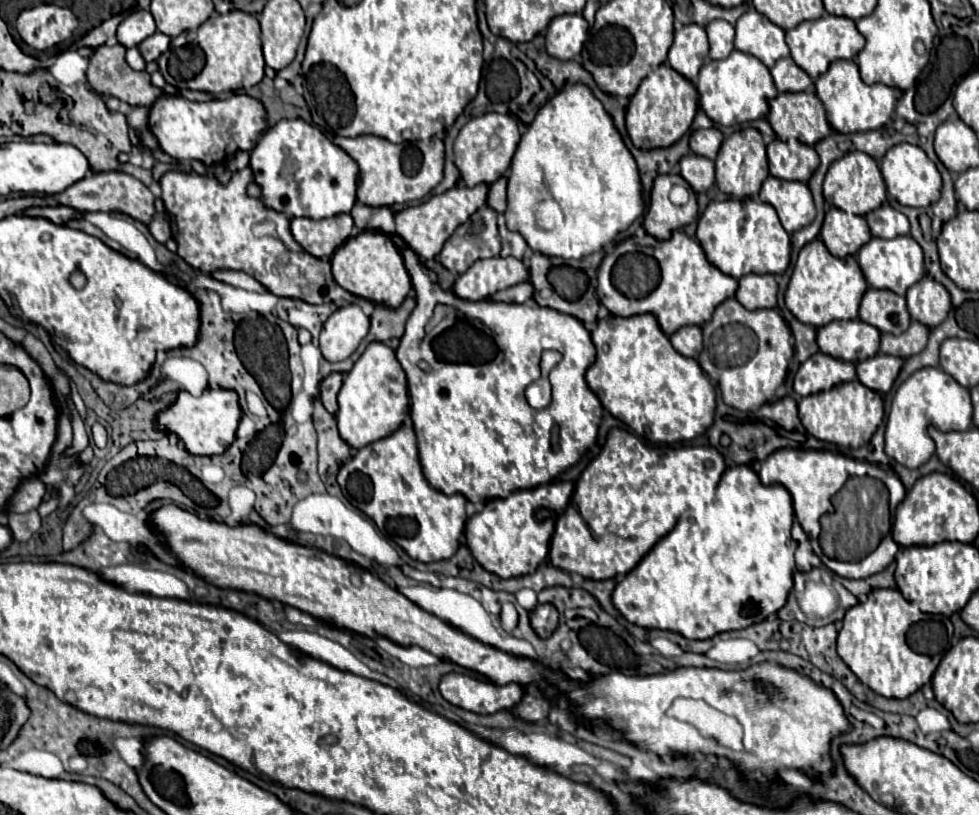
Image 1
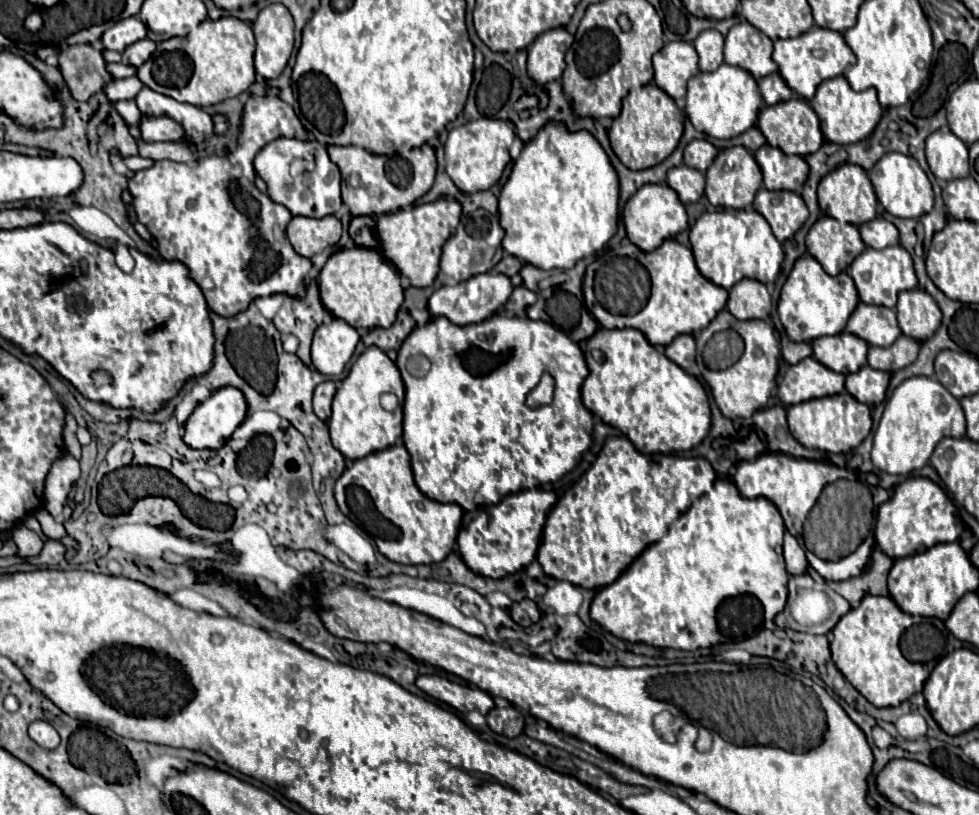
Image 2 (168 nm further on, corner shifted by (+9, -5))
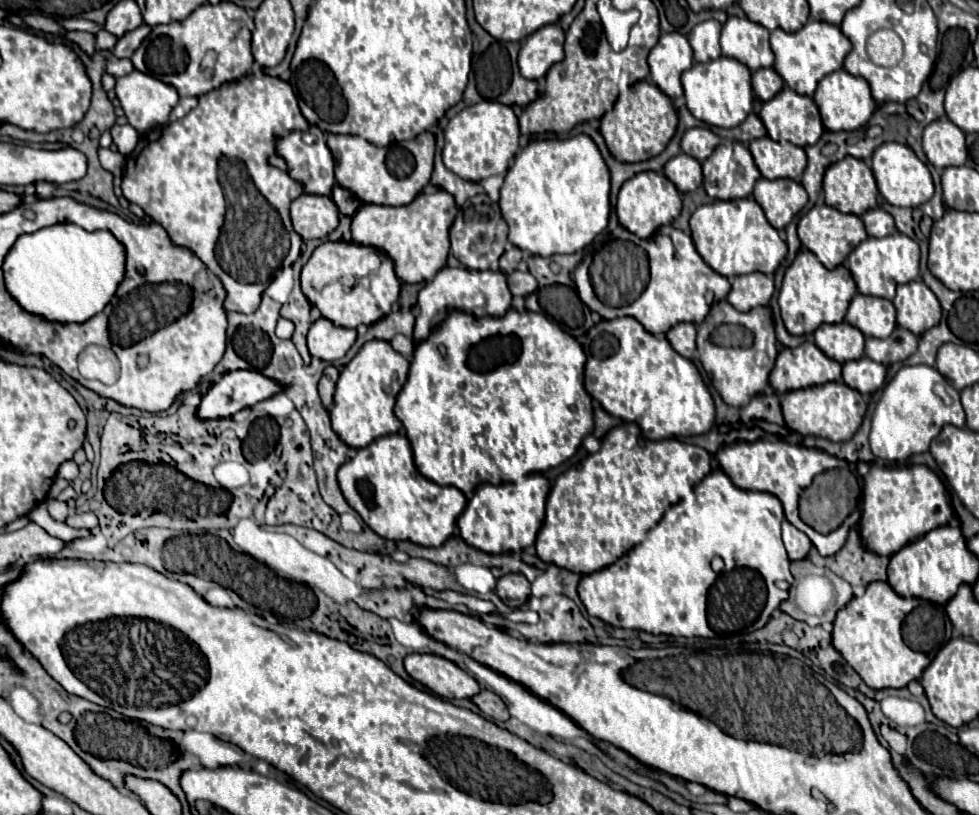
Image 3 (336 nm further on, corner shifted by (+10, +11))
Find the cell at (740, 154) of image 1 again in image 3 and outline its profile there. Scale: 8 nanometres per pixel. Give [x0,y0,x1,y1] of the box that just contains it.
[702,140,760,200]

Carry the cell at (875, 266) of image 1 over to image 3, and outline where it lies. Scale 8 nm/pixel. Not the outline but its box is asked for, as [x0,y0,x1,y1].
[848,234,920,300]

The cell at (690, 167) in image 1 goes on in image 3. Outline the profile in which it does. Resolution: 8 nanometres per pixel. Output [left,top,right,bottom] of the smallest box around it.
[664,152,702,192]

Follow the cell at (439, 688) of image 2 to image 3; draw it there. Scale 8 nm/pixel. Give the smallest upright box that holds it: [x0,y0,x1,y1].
[404,654,480,698]

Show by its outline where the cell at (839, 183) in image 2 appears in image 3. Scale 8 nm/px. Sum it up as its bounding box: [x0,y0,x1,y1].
[824,156,878,216]

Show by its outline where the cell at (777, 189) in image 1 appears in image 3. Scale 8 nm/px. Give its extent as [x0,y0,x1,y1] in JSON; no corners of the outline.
[754,178,808,230]

